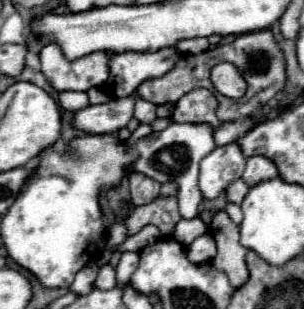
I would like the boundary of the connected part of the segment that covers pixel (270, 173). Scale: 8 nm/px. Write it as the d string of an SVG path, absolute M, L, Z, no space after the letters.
M250 157L248 159L246 171L244 171L244 183L248 187L254 187L256 183L276 179L276 177L278 177L278 169L270 159L266 159L266 157Z

